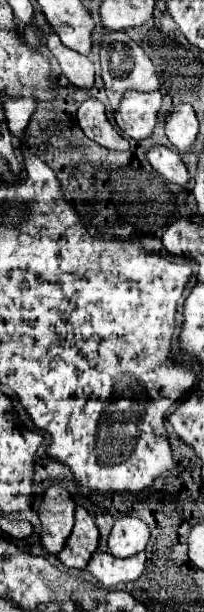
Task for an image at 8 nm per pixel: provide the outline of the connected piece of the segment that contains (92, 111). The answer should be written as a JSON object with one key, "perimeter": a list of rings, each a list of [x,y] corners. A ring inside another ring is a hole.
{"perimeter":[[[95,98],[85,100],[79,106],[77,122],[79,122],[81,130],[85,132],[85,136],[91,138],[91,140],[95,140],[97,144],[101,144],[101,146],[105,146],[109,150],[127,150],[129,148],[127,138],[123,138],[111,126],[111,122],[107,120],[105,106],[99,100],[95,100]]]}

